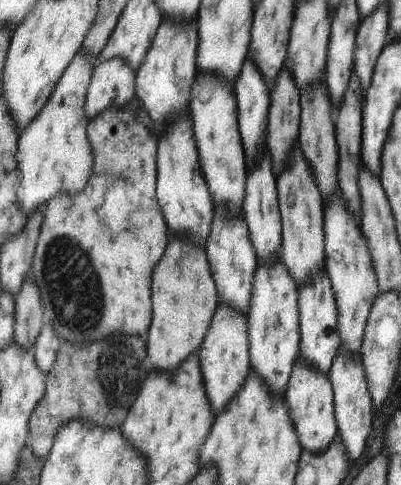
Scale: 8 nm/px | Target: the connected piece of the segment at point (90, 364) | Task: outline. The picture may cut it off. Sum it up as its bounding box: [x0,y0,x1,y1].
[29,336,151,456]

